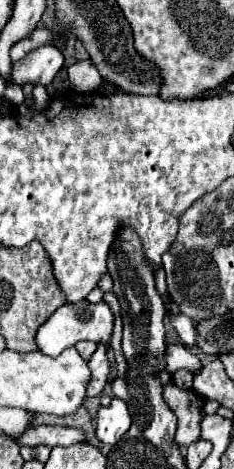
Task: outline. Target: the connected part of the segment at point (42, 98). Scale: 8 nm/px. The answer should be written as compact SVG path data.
M35 85L33 99L35 99L35 107L37 109L45 109L45 105L49 105L49 93L47 93L47 89L43 85Z

